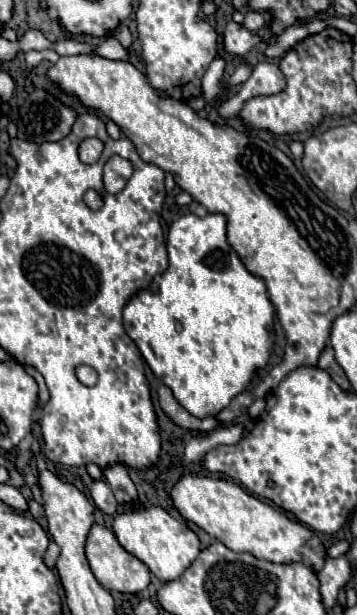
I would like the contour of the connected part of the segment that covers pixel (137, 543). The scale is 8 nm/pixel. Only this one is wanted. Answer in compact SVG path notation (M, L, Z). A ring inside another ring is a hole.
M136 507L136 509L120 509L112 519L112 531L118 539L118 543L138 557L142 563L148 565L148 569L162 581L178 579L184 569L196 559L200 553L200 541L196 533L182 525L180 521L172 519L162 507Z

